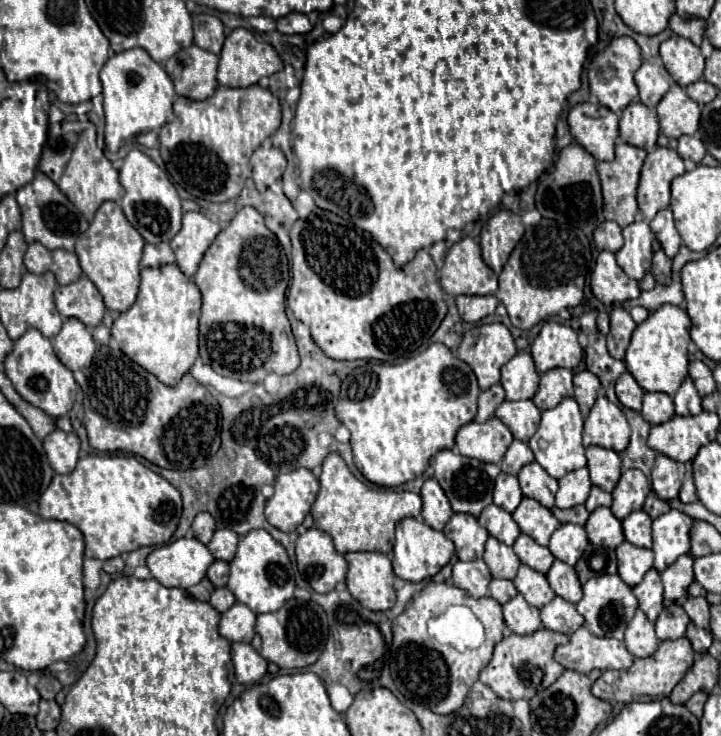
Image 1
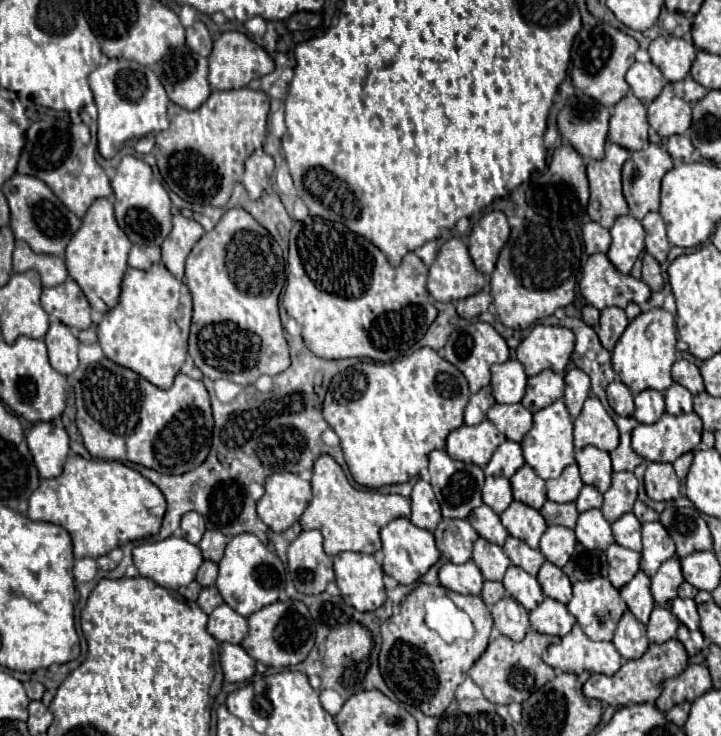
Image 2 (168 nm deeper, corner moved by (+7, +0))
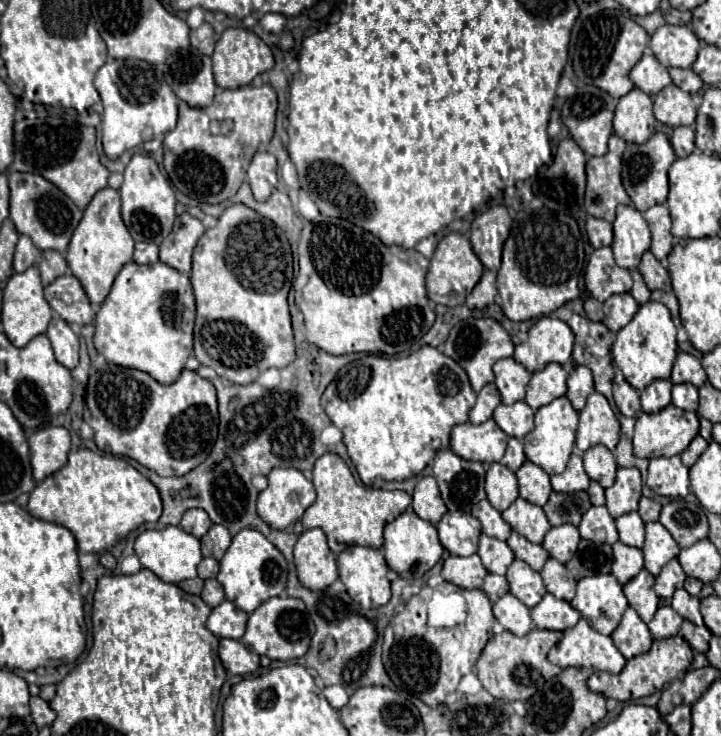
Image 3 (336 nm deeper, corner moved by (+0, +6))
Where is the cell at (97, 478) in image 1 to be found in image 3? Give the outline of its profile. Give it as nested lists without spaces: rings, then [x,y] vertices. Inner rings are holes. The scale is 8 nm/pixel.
[[[82,447],[70,451],[68,463],[34,487],[34,491],[30,493],[28,511],[38,519],[54,521],[68,527],[76,537],[78,549],[82,553],[104,553],[142,523],[156,523],[162,515],[162,499],[156,485],[140,471],[136,471],[126,459],[114,455],[100,455]]]

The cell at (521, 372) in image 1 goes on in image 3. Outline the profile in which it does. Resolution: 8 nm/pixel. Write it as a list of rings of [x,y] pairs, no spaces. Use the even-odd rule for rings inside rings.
[[[512,357],[500,359],[494,363],[494,375],[502,403],[512,405],[524,399],[524,391],[532,373],[522,363],[514,361]]]

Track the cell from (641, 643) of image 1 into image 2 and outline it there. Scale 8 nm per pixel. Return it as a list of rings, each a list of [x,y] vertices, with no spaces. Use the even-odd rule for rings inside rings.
[[[625,611],[625,615],[621,617],[615,629],[613,645],[625,659],[639,659],[647,651],[649,639],[645,633],[645,625],[639,623],[631,611]]]

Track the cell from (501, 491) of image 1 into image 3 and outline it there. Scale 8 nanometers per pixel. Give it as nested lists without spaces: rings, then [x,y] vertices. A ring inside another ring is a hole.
[[[492,463],[486,471],[486,495],[492,507],[496,507],[498,511],[506,511],[518,497],[516,475],[508,467]]]

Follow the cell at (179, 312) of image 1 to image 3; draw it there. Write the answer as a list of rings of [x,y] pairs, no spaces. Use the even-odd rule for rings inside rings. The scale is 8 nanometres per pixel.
[[[132,261],[122,267],[110,295],[96,313],[94,345],[108,363],[146,371],[162,385],[170,385],[192,355],[194,317],[194,293],[184,273],[162,261],[156,265],[138,265]]]

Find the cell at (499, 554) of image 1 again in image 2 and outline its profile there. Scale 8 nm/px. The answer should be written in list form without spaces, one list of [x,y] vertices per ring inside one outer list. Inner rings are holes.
[[[485,539],[475,541],[473,561],[481,569],[483,577],[489,579],[489,581],[501,581],[507,567],[511,565],[511,559],[505,555],[505,551],[499,545],[489,543]]]

